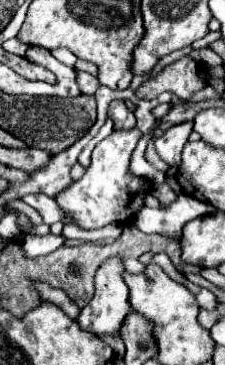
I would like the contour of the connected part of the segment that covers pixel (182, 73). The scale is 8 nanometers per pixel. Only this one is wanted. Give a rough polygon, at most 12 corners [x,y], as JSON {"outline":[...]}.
{"outline":[[185,56],[137,90],[139,98],[171,92],[187,100],[205,86]]}

